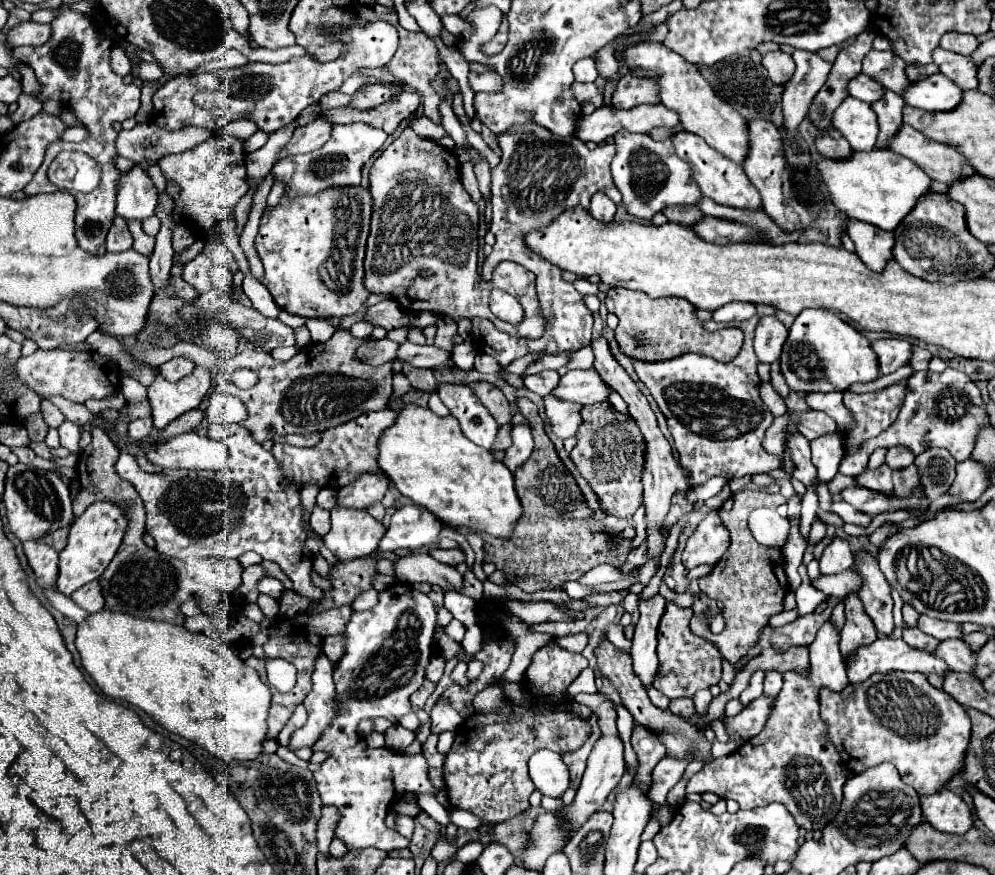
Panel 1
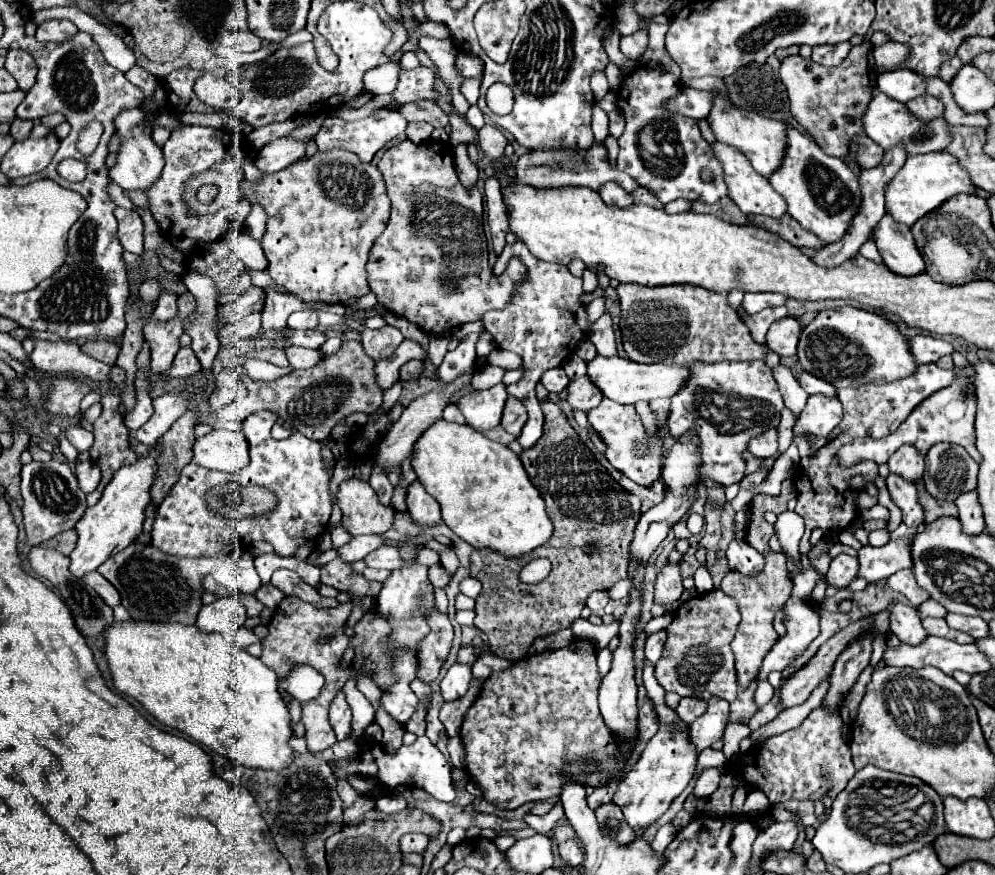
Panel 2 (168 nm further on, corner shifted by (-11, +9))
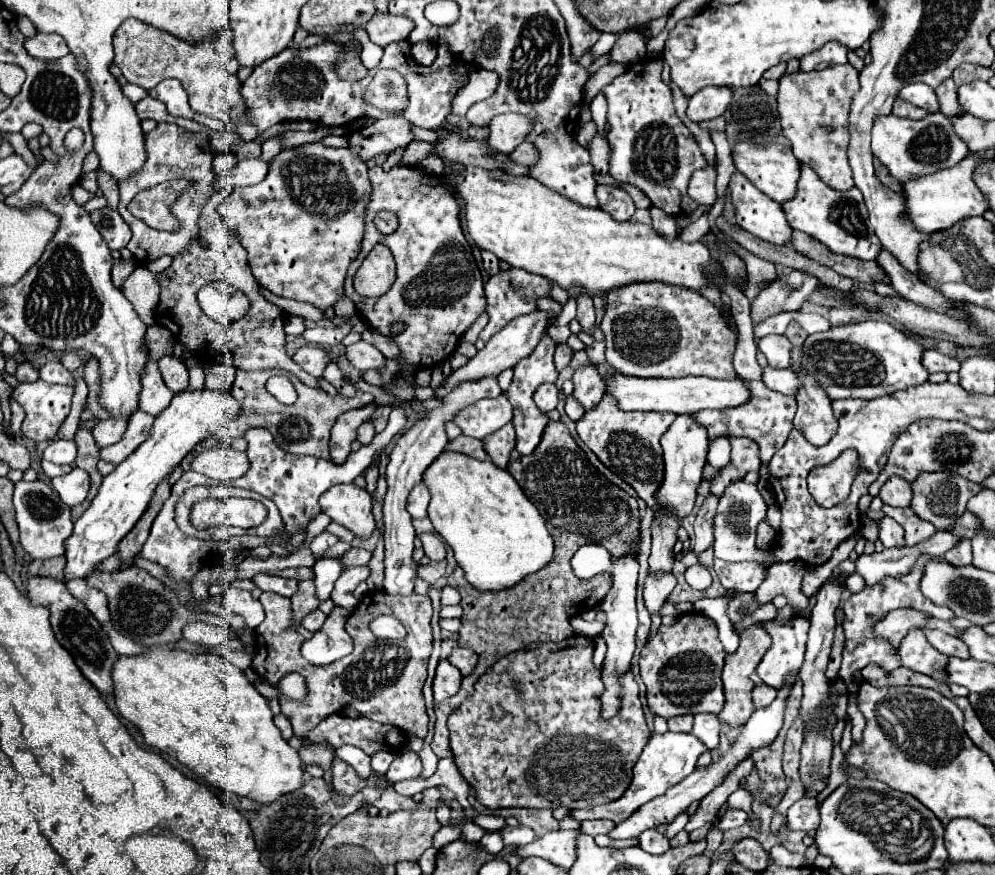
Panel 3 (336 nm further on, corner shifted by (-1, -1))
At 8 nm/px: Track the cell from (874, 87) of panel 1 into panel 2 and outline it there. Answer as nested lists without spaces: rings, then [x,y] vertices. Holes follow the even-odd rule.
[[[891,70],[877,76],[877,90],[905,104],[925,92],[925,82],[921,74],[911,70]]]

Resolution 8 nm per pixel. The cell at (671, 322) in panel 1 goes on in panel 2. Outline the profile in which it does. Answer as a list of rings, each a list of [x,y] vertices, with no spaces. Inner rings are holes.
[[[619,284],[617,296],[621,302],[621,340],[633,362],[685,366],[695,360],[737,362],[767,358],[769,348],[753,342],[749,328],[743,324],[739,314],[729,308],[725,292],[709,292],[691,284],[671,284],[657,288]]]

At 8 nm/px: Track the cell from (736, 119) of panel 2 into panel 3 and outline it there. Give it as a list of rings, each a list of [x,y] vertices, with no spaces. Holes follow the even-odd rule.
[[[737,144],[733,150],[733,162],[741,174],[749,178],[763,194],[773,198],[775,202],[783,204],[795,196],[795,186],[799,180],[799,162],[791,152],[791,146],[785,144],[769,144],[767,146],[753,146],[753,144]]]

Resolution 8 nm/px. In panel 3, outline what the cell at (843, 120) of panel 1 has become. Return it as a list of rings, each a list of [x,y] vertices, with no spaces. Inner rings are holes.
[[[941,112],[927,114],[923,120],[909,120],[893,114],[877,118],[873,124],[871,148],[875,158],[879,158],[889,168],[891,176],[901,182],[909,182],[911,178],[921,178],[927,174],[935,174],[943,168],[951,168],[969,154],[967,144],[955,134],[951,120]]]

